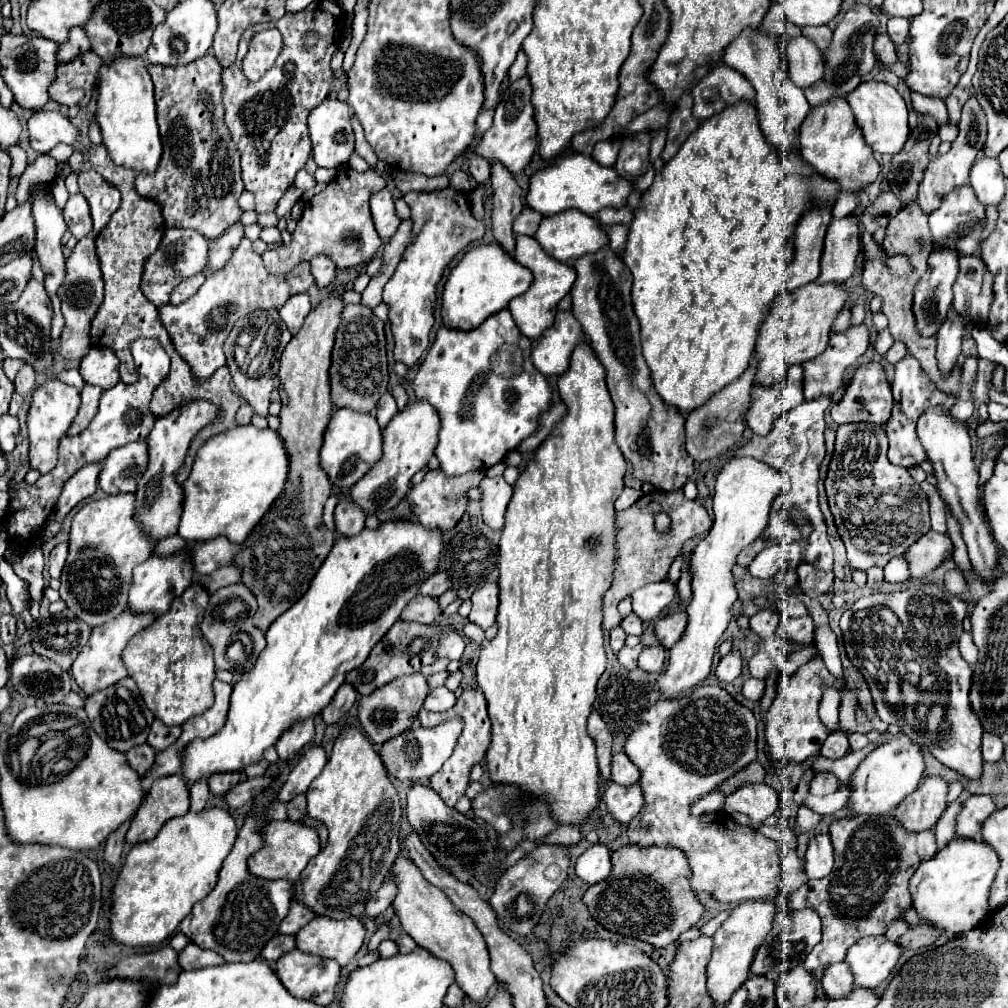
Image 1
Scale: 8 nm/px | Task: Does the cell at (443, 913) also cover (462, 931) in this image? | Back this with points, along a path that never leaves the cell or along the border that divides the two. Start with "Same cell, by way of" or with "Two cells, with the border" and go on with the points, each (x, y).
Same cell, by way of (449, 927)

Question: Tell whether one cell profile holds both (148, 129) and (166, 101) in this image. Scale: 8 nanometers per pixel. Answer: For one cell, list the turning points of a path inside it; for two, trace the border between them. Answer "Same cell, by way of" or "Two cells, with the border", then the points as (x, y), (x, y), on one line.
Two cells, with the border (137, 173), (156, 173), (164, 151), (157, 123), (155, 88), (147, 69), (148, 64)

